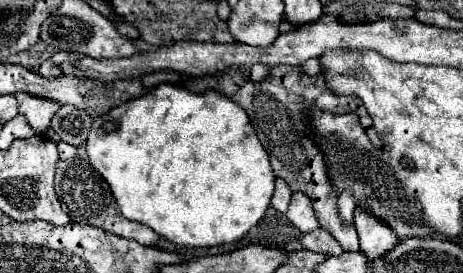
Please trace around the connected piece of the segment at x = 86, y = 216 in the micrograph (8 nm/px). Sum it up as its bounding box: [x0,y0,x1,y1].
[56,159,160,245]

